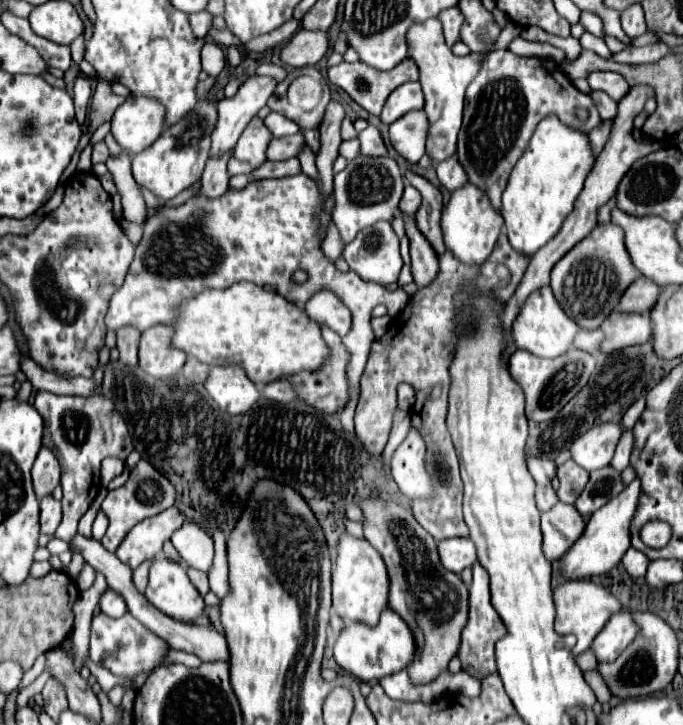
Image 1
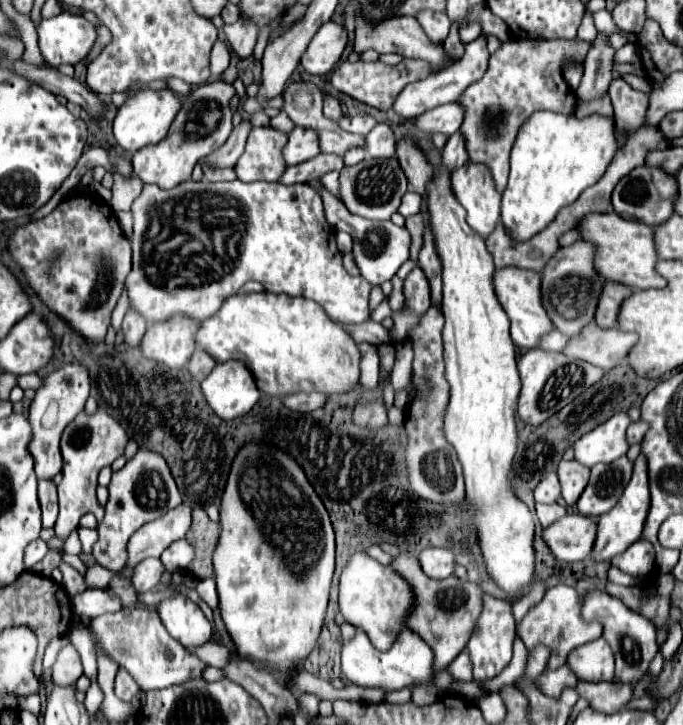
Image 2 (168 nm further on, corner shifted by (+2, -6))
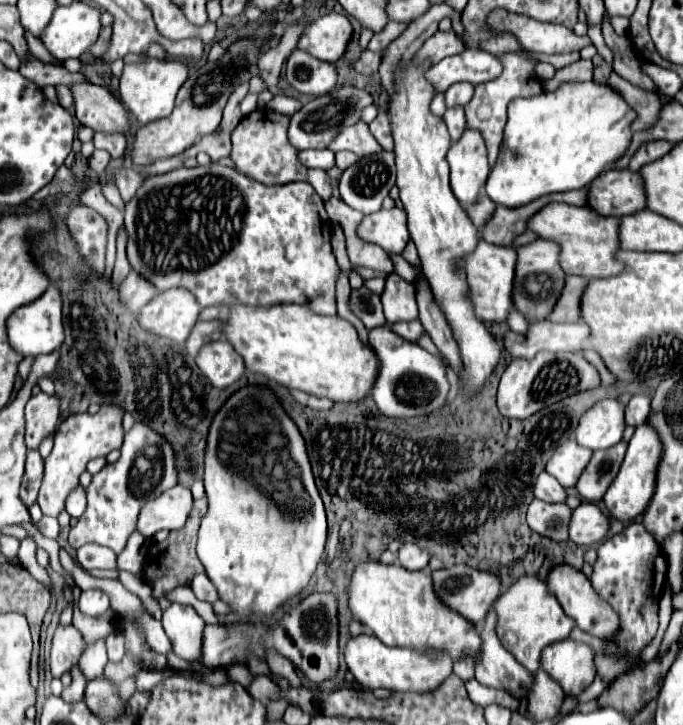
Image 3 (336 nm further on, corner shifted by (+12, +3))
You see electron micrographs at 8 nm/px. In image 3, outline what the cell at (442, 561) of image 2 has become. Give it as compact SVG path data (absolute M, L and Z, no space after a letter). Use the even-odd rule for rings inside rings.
M406 542L402 544L402 548L398 550L398 562L400 566L404 566L406 570L422 570L428 566L428 552L422 550L418 544L412 544L412 542Z

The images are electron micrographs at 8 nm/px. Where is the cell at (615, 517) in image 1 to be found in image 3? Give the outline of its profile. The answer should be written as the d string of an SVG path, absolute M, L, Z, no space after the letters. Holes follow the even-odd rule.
M644 422L636 428L620 472L604 494L604 502L612 518L632 520L644 512L644 506L648 506L648 498L652 498L652 490L656 488L656 462L660 462L660 438L656 438L656 430L652 430L652 426Z

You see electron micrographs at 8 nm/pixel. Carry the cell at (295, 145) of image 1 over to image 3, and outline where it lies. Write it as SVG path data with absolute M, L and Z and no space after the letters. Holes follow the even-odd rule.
M354 86L332 90L324 96L318 96L314 100L306 102L292 116L288 138L290 138L292 146L296 146L298 150L328 148L328 142L332 142L332 138L336 138L336 134L340 134L340 130L362 120L362 110L370 104L372 104L372 94L368 94L366 90L360 90L360 88L354 88Z

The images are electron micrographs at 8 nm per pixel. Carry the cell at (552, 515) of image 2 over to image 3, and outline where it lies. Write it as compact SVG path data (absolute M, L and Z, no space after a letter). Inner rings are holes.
M538 498L528 506L528 526L556 542L568 540L568 518L572 516L572 508L568 504L548 504Z

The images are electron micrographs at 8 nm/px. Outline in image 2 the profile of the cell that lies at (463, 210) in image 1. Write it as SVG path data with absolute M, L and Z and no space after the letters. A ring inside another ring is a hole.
M466 163L452 173L450 181L454 197L468 213L468 225L482 239L488 239L500 223L500 195L494 189L488 167L482 163Z

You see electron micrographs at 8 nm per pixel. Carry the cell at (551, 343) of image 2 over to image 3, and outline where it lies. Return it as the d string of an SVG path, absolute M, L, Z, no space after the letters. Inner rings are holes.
M516 310L508 316L508 322L506 324L510 326L510 330L514 330L518 334L526 334L528 332L528 320L520 312L516 312Z

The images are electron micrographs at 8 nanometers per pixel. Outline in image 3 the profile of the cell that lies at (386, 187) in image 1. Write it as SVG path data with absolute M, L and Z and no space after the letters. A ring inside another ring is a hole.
M380 152L360 158L340 176L342 200L362 214L382 208L382 200L396 184L394 152Z

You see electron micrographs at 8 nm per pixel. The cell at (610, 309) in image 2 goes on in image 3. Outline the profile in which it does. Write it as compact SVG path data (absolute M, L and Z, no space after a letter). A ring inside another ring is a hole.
M566 276L564 290L556 302L556 310L546 318L550 322L580 322L580 296L586 280L580 276Z

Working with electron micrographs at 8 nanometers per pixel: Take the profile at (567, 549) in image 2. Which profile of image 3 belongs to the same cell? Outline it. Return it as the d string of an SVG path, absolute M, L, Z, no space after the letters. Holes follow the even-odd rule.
M592 502L580 504L572 512L570 520L570 540L580 546L592 546L606 538L610 530L610 518Z

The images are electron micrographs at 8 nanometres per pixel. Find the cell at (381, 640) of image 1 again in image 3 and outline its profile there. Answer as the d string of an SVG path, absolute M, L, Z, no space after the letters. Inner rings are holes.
M364 632L346 644L346 664L348 670L364 688L386 688L392 692L432 692L450 674L452 662L446 654L416 654L404 648L390 648L382 644L374 634Z

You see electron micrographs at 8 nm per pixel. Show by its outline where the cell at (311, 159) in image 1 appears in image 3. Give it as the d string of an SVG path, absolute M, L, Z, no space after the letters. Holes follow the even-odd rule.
M396 206L392 210L382 208L380 212L366 216L360 224L358 234L366 242L374 242L392 254L402 254L404 246L410 240L406 228L406 214Z

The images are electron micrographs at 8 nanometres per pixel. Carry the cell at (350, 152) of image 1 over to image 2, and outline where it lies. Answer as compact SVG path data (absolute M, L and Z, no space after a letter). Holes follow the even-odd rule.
M316 155L314 159L294 165L294 167L286 167L284 175L280 177L280 181L284 185L294 185L294 183L310 183L314 179L318 179L320 175L328 173L328 171L340 171L344 167L344 159L340 155Z

